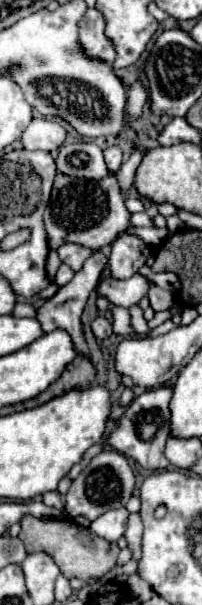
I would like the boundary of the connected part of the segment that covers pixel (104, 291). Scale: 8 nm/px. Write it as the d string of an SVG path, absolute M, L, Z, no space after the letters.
M134 274L128 280L114 280L114 278L106 278L100 284L100 294L106 296L112 304L116 306L136 306L144 296L148 296L148 288L150 288L150 280L142 274Z

